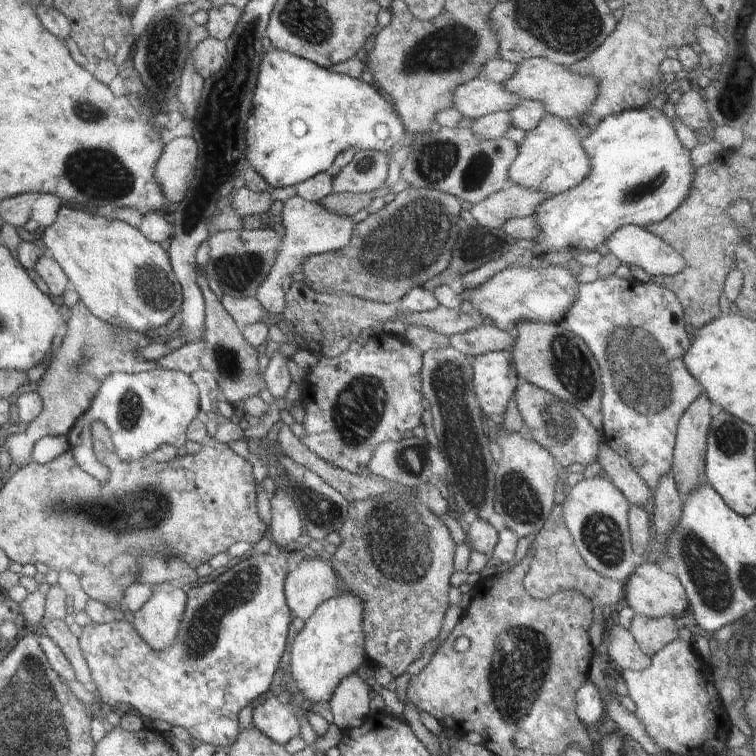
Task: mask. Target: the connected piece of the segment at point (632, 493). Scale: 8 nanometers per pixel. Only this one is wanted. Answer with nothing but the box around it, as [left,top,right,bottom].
[598,440,653,508]

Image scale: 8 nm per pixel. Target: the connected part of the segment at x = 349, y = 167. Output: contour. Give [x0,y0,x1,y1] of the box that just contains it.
[331,149,388,193]

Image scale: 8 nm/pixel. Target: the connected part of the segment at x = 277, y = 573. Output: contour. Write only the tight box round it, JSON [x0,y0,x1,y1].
[79,551,294,750]

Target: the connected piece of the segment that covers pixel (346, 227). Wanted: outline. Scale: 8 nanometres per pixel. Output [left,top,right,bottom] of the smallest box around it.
[255,195,355,326]

